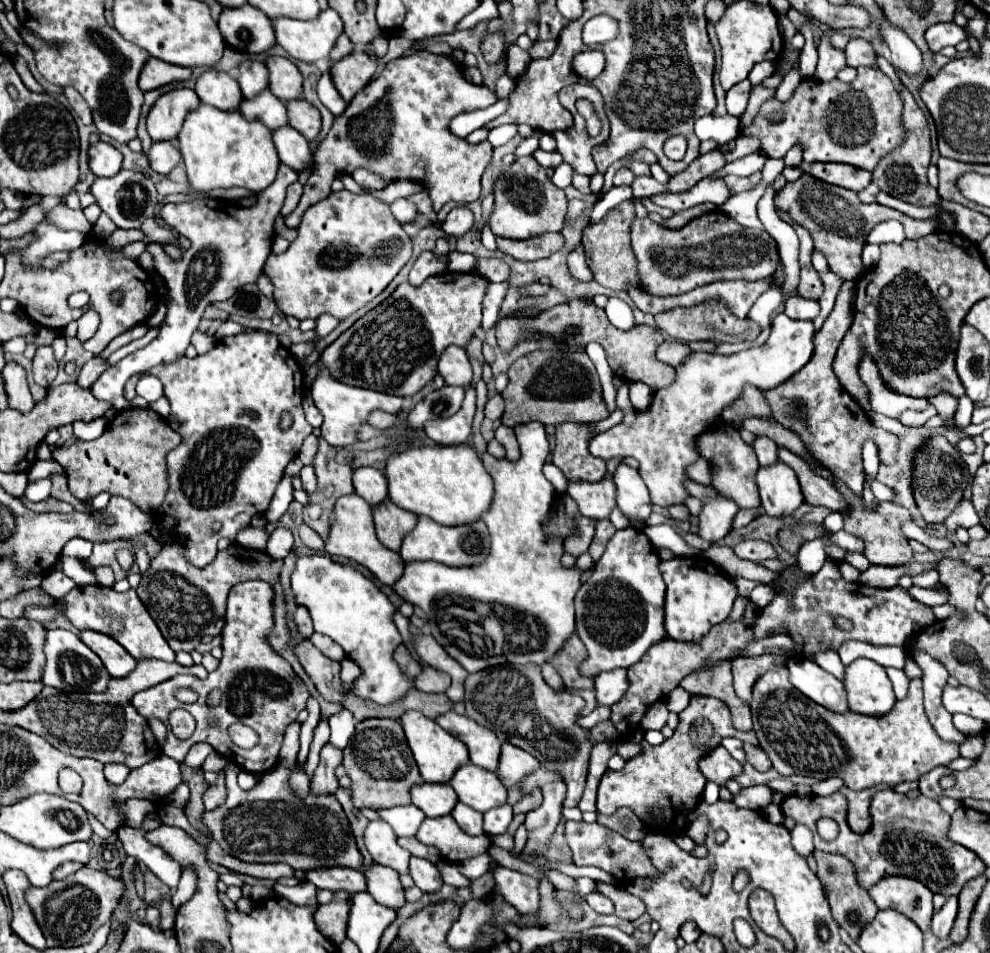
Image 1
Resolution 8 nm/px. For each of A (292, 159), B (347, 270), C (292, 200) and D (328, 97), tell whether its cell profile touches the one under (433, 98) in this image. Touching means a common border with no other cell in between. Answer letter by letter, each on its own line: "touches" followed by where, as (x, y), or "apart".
A: touches (312, 159)
B: touches (311, 206)
C: touches (297, 204)
D: touches (343, 110)

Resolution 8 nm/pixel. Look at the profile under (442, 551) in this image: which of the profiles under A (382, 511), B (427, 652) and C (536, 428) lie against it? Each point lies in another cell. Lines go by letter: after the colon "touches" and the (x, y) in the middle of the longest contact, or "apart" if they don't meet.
A: touches (408, 533)
B: apart
C: touches (461, 566)

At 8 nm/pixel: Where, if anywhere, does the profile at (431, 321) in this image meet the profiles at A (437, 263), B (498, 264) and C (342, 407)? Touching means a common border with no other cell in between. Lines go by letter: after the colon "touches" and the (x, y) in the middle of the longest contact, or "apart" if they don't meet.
A: touches (426, 279)
B: touches (482, 274)
C: touches (354, 385)

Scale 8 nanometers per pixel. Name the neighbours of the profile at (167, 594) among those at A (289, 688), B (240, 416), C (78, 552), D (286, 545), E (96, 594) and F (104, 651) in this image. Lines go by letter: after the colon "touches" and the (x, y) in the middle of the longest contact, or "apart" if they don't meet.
A: touches (273, 608)
B: touches (190, 561)
C: apart
D: touches (272, 557)
E: touches (154, 621)
F: apart

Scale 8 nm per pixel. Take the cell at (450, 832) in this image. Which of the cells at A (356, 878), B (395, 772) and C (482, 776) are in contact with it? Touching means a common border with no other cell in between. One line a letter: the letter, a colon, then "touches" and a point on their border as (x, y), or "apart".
A: apart
B: apart
C: apart

